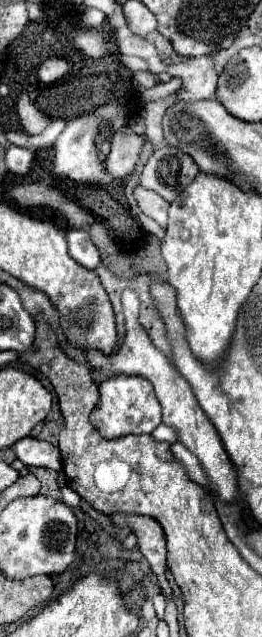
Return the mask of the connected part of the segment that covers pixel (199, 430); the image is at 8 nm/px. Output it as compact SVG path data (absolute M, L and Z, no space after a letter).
M126 289L122 293L122 305L124 305L124 317L126 317L126 337L124 337L124 343L120 347L120 351L112 353L112 355L102 355L100 351L74 351L74 347L66 345L66 355L76 359L76 361L88 361L94 371L100 371L104 373L106 377L112 377L112 375L120 375L120 373L126 373L126 375L140 375L144 379L148 379L154 389L156 389L156 397L162 405L162 421L174 429L178 429L178 437L180 437L180 443L186 445L198 459L200 463L204 465L206 473L208 473L208 479L210 483L214 485L216 493L220 495L220 499L224 503L234 503L236 501L236 495L238 495L238 487L236 487L236 471L232 467L232 461L228 459L224 447L222 447L222 441L214 429L214 425L210 423L210 419L206 417L206 413L200 409L194 393L192 393L192 387L190 383L178 373L178 369L172 365L172 361L152 345L148 333L142 329L142 325L138 323L138 295L132 291L132 289Z

